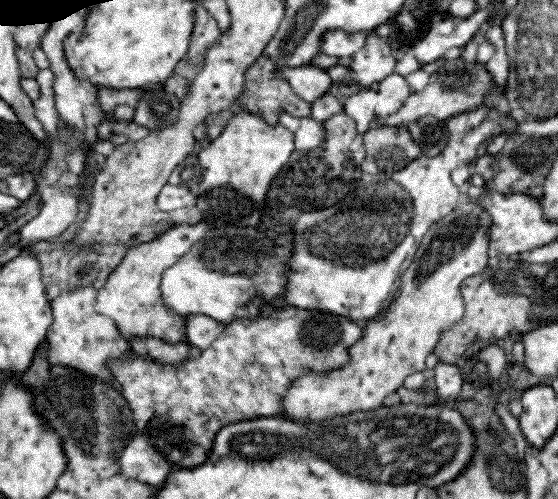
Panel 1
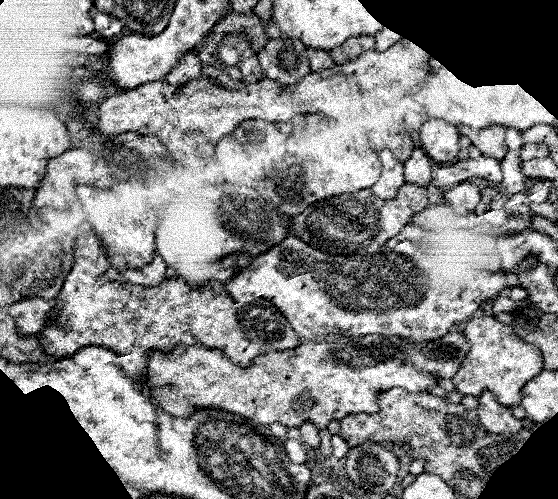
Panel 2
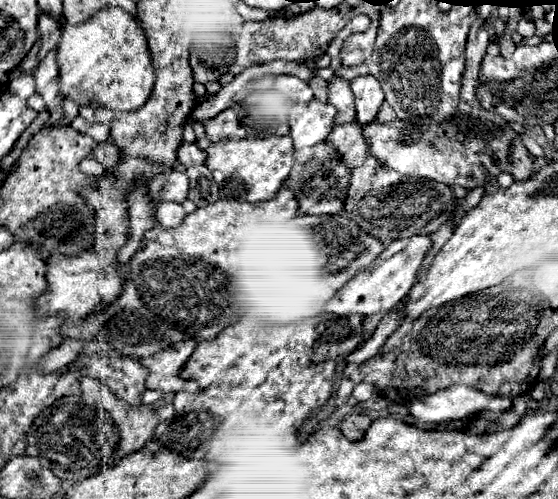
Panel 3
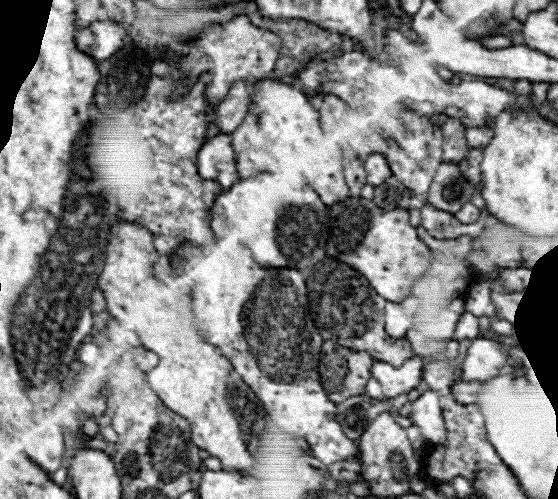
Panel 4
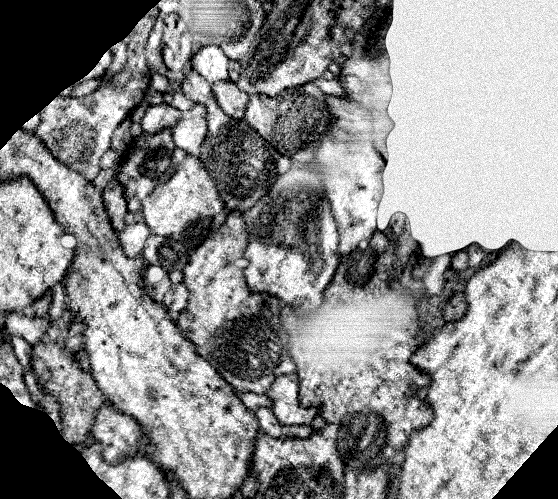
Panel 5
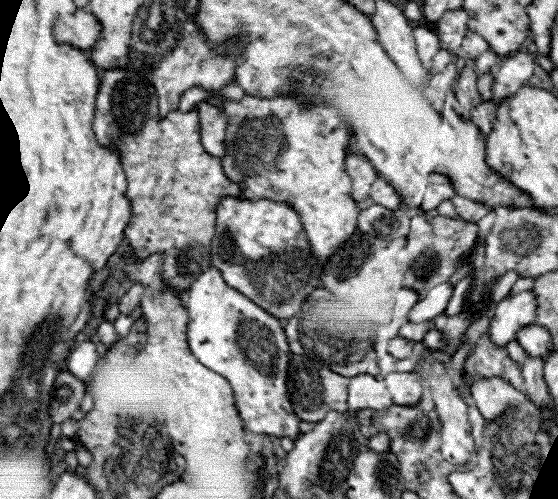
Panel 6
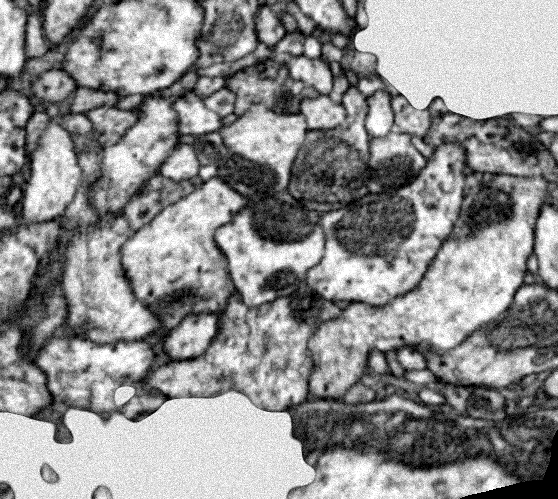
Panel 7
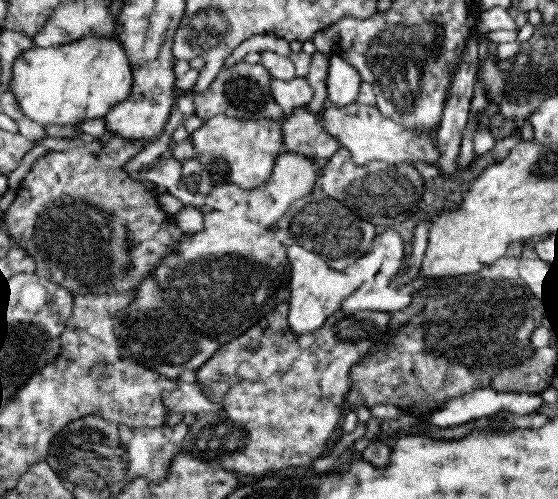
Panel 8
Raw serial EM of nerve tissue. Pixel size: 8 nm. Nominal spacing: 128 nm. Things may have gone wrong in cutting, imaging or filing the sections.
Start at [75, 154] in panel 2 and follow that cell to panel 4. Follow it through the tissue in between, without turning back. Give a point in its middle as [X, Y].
[236, 52]

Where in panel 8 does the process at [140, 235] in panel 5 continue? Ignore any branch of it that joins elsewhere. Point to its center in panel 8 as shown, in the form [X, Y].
[185, 150]

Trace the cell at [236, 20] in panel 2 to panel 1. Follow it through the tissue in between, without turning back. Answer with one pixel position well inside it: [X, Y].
[122, 112]

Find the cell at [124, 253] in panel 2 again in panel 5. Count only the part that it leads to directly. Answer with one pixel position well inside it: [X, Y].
[237, 330]

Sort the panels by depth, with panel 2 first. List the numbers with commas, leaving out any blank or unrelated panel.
2, 1, 4, 7, 6, 5, 3, 8

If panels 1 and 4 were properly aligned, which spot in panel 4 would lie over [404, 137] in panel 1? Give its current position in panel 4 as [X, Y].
[355, 390]

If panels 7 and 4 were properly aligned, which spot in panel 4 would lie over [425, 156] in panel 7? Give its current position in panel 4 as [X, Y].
[333, 405]

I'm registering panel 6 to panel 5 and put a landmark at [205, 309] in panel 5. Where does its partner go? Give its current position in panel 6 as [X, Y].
[323, 176]

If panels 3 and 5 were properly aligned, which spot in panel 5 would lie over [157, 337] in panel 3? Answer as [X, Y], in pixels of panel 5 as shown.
[271, 390]

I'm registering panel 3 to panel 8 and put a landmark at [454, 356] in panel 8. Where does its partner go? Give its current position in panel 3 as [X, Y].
[435, 358]

